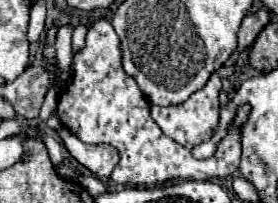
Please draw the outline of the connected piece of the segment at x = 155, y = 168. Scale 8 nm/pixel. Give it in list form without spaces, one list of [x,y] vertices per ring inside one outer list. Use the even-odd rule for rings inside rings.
[[[104,18],[96,20],[88,34],[82,50],[72,54],[72,76],[58,98],[56,116],[58,120],[82,142],[90,144],[112,144],[120,152],[120,162],[112,172],[112,180],[124,186],[140,186],[140,184],[158,184],[172,178],[184,180],[210,180],[210,178],[226,178],[234,173],[240,164],[242,154],[242,136],[240,128],[248,122],[250,104],[240,104],[236,110],[236,118],[228,128],[226,136],[218,144],[216,154],[212,158],[198,160],[184,150],[178,142],[170,140],[158,124],[150,116],[150,102],[144,98],[136,80],[128,76],[122,68],[122,48],[118,34],[112,24]]]

